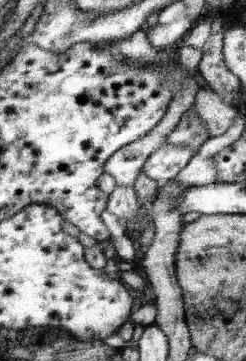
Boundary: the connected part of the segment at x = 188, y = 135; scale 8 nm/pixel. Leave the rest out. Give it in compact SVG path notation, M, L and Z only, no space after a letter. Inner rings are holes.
M190 107L185 113L182 120L176 126L168 137L166 143L176 146L190 147L194 155L200 151L200 146L211 138L208 134L208 128L202 124L202 121Z

